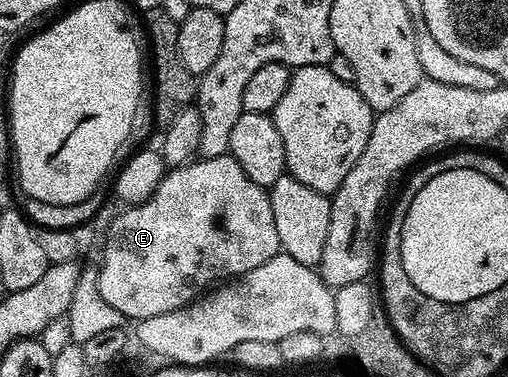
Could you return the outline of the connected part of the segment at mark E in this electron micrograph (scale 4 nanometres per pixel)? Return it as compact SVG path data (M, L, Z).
M230 153L212 158L200 157L186 166L168 169L157 192L149 196L149 200L120 211L112 220L107 239L103 242L99 283L101 297L127 320L173 312L194 302L212 284L258 268L265 264L265 260L280 253L277 224L273 224L271 195L245 176L245 168L241 168Z

